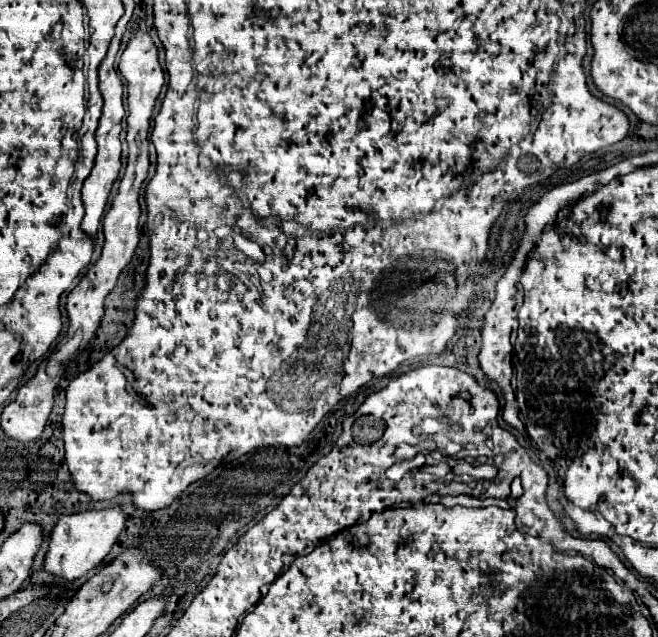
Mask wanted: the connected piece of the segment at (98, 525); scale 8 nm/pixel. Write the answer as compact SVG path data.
M121 506L103 508L103 510L85 510L85 512L61 516L51 532L49 552L45 558L45 570L65 580L75 580L83 576L85 572L93 570L109 554L111 546L117 542L119 534L123 532L125 522L127 522L127 516Z

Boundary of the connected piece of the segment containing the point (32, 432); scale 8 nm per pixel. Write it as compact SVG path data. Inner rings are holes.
M47 360L39 364L37 374L19 388L17 398L3 408L1 428L7 436L21 442L35 440L51 414L55 386L53 378L47 374Z

